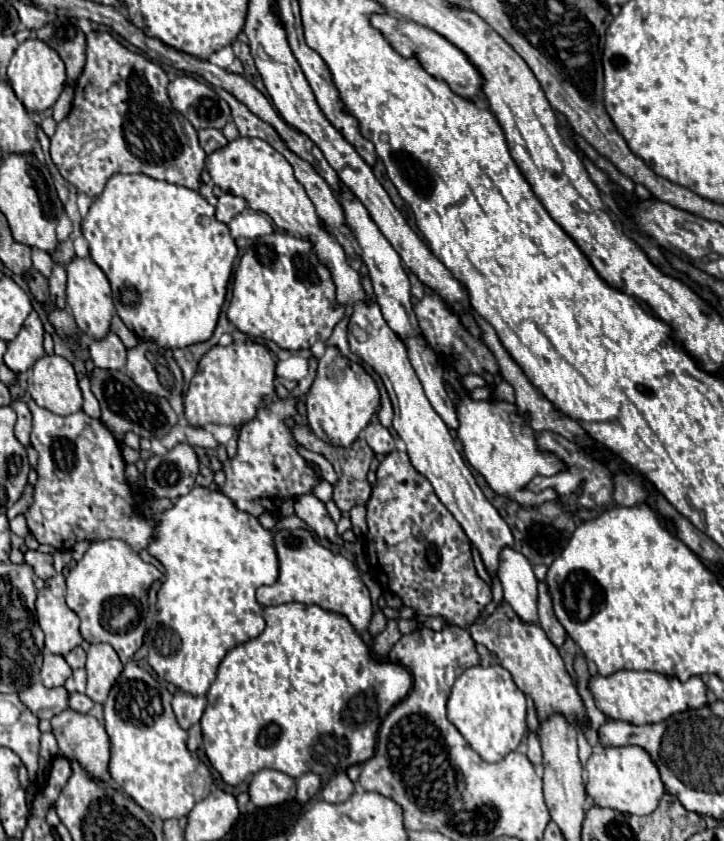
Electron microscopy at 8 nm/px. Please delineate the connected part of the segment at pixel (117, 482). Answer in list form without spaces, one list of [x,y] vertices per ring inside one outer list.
[[[35,400],[27,402],[31,414],[33,414],[33,430],[31,430],[31,446],[39,452],[39,464],[37,474],[39,480],[35,484],[35,502],[25,512],[27,526],[31,536],[39,544],[51,544],[57,550],[71,550],[75,542],[89,540],[107,540],[107,538],[119,538],[127,542],[133,552],[141,552],[153,542],[153,532],[157,526],[157,518],[145,518],[139,516],[139,506],[143,504],[143,494],[133,492],[125,478],[125,460],[121,456],[121,448],[113,434],[105,428],[101,420],[89,418],[83,410],[75,412],[71,416],[57,416],[41,406],[35,404]]]

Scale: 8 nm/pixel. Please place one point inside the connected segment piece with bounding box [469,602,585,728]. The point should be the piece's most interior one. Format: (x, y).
(524, 649)

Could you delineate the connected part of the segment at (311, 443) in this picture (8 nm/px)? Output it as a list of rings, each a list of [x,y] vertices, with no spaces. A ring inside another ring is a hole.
[[[295,424],[291,428],[291,436],[295,438],[297,444],[301,444],[303,448],[307,448],[311,452],[317,452],[317,454],[325,456],[333,464],[333,468],[337,472],[337,478],[339,478],[337,484],[335,484],[335,488],[333,488],[333,500],[335,500],[335,504],[337,504],[337,508],[341,512],[349,512],[353,506],[365,504],[369,500],[369,496],[371,496],[371,484],[367,482],[367,472],[369,472],[369,464],[371,464],[375,452],[365,444],[365,440],[357,438],[349,446],[349,450],[347,448],[339,448],[339,446],[331,446],[331,444],[319,440],[305,424]]]

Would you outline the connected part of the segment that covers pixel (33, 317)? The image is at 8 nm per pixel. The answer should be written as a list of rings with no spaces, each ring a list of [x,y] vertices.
[[[33,310],[23,322],[23,328],[17,334],[17,338],[7,342],[5,364],[13,372],[27,372],[41,356],[45,356],[43,324],[39,320],[39,314]]]

